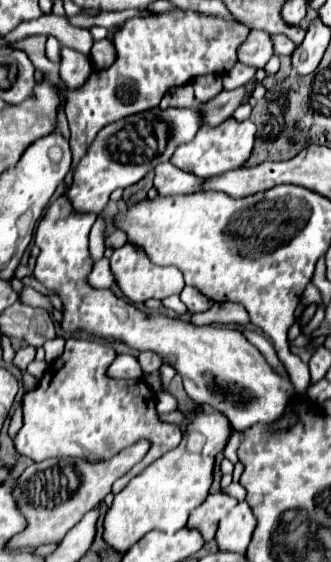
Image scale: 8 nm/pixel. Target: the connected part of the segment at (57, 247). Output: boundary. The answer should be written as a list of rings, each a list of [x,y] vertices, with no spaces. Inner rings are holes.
[[[57,198],[41,216],[35,232],[35,244],[41,252],[33,274],[47,290],[61,298],[61,328],[65,332],[87,332],[97,338],[113,338],[129,348],[159,354],[163,364],[173,366],[181,374],[189,398],[197,404],[209,404],[221,410],[237,432],[247,430],[257,422],[275,422],[295,394],[295,388],[287,378],[281,378],[271,370],[263,354],[239,330],[197,326],[183,318],[147,314],[135,304],[115,296],[111,290],[87,286],[87,274],[93,266],[89,254],[89,230],[95,218],[95,214],[75,214],[75,210],[67,206],[67,198]]]

